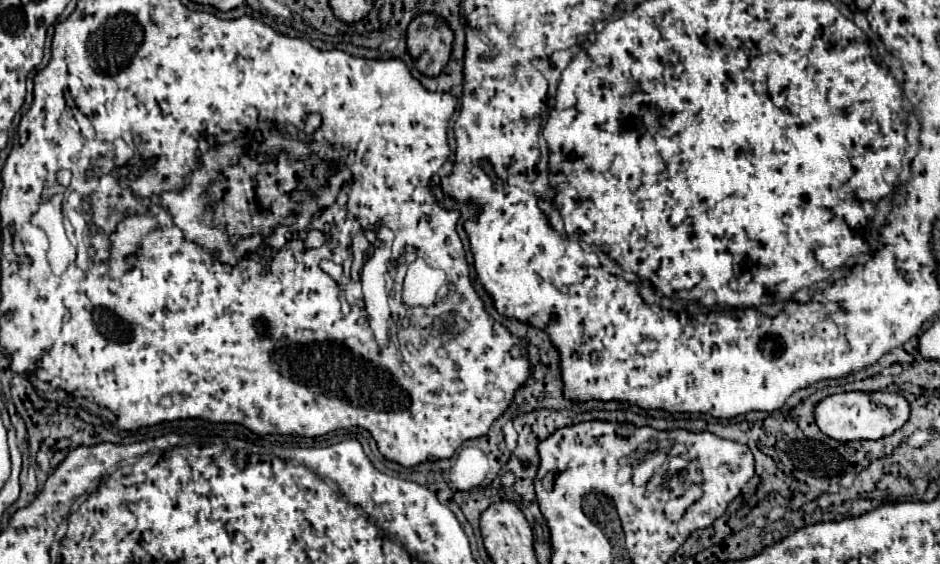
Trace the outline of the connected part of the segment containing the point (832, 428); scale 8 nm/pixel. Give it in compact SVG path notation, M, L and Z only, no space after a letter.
M841 392L823 398L815 406L815 424L833 440L879 440L899 430L909 418L909 404L899 394L885 392Z

